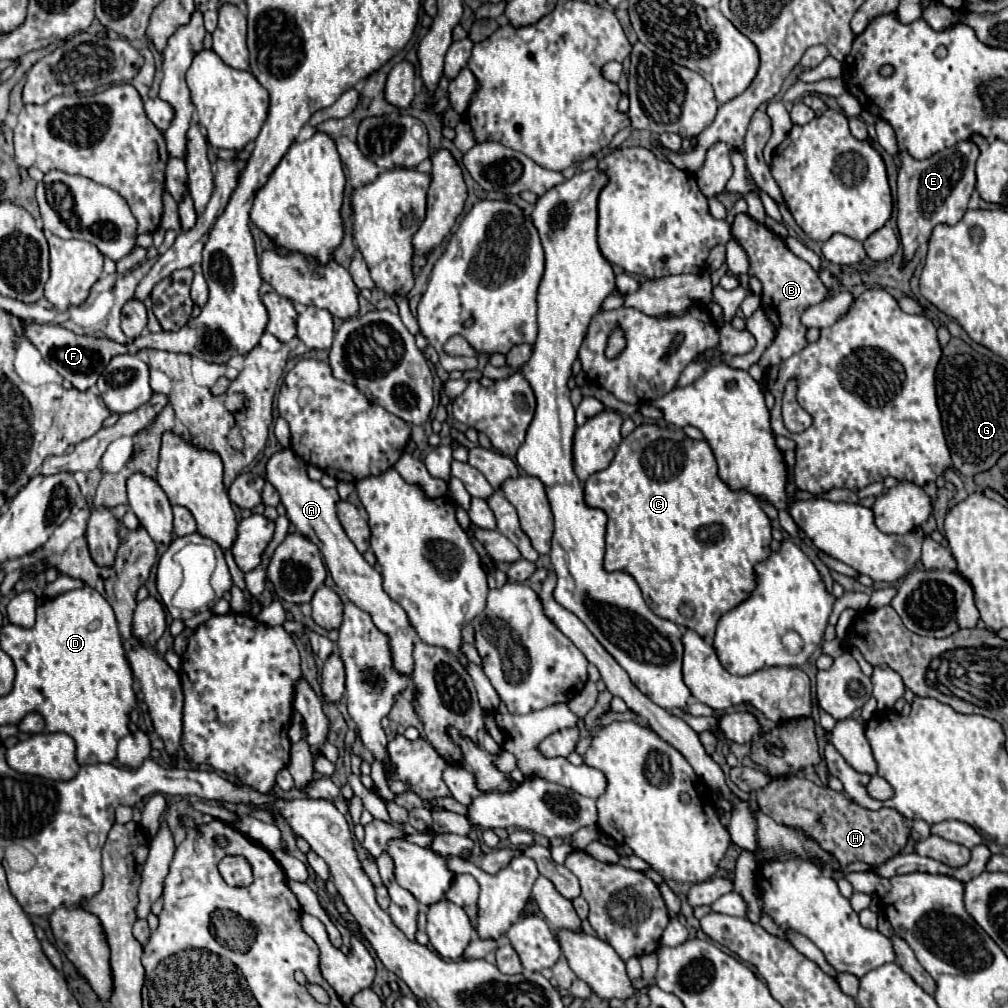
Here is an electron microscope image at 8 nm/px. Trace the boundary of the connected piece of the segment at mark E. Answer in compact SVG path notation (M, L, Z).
M960 141L954 147L944 149L924 161L916 161L906 151L900 153L902 165L898 173L898 231L906 259L912 259L916 249L922 243L928 243L928 237L936 225L956 225L964 217L976 185L974 167L978 153L978 147L970 141Z

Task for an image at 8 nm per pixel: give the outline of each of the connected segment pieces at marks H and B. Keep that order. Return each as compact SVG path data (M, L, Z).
M794 775L770 779L770 783L766 787L758 789L756 801L758 801L758 807L766 815L770 815L776 823L800 827L806 833L810 833L820 843L820 847L826 849L828 853L832 853L842 865L850 865L854 861L864 861L868 865L880 865L880 863L888 861L890 857L896 857L904 849L904 845L908 843L908 837L910 837L910 825L908 825L906 817L902 817L896 809L882 807L880 811L870 811L870 809L864 809L858 803L854 803L846 793L832 791L830 787L818 787L816 783L802 779L802 777L794 777Z
M738 215L734 219L732 235L748 253L748 259L750 259L748 273L760 279L762 311L766 313L766 317L772 321L772 325L776 329L774 341L766 347L766 351L762 353L762 357L758 361L760 367L772 367L772 365L778 365L780 361L788 359L790 355L802 351L808 345L808 341L806 341L808 329L802 325L800 317L810 305L824 301L828 297L828 289L820 281L818 273L806 261L802 261L794 253L790 253L790 249L784 245L784 241L778 235L774 235L764 225L752 221L748 215Z

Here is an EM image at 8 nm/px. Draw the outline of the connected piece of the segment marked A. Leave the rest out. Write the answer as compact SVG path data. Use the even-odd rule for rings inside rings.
M290 447L280 449L278 453L274 453L268 459L268 463L266 463L266 481L272 483L274 489L278 491L278 495L280 495L284 507L286 507L288 519L296 525L296 529L318 545L320 553L324 555L324 563L326 563L328 571L332 573L334 583L344 593L344 597L350 599L352 603L356 603L362 611L370 613L374 625L390 637L394 667L400 673L412 675L412 669L414 669L412 639L414 639L416 631L412 629L412 625L406 617L406 611L398 603L394 603L386 595L386 591L382 589L380 573L372 565L366 563L366 559L358 553L358 549L354 549L354 543L346 537L346 531L342 529L342 525L338 521L338 515L336 515L336 503L340 501L336 487L326 489L318 481L312 481L306 473L306 463Z

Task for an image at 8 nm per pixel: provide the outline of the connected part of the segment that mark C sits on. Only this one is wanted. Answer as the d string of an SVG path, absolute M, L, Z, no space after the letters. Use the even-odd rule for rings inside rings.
M648 423L646 425L638 425L626 439L622 439L622 443L620 443L620 447L616 451L616 457L608 465L608 469L598 471L592 477L588 477L588 481L584 483L584 493L586 493L586 503L590 507L598 507L598 509L602 509L608 515L604 569L606 571L626 571L626 573L630 573L636 579L638 587L642 589L642 595L644 595L648 607L658 617L674 621L678 627L686 627L686 629L696 631L706 643L712 643L718 619L752 595L752 591L756 589L754 565L764 561L764 559L768 559L770 553L772 553L772 549L770 549L772 527L770 527L770 519L762 511L760 501L754 495L750 495L748 491L732 491L732 489L728 489L728 485L718 477L716 459L712 455L710 445L706 441L690 439L682 429L658 427L658 425L648 425Z

